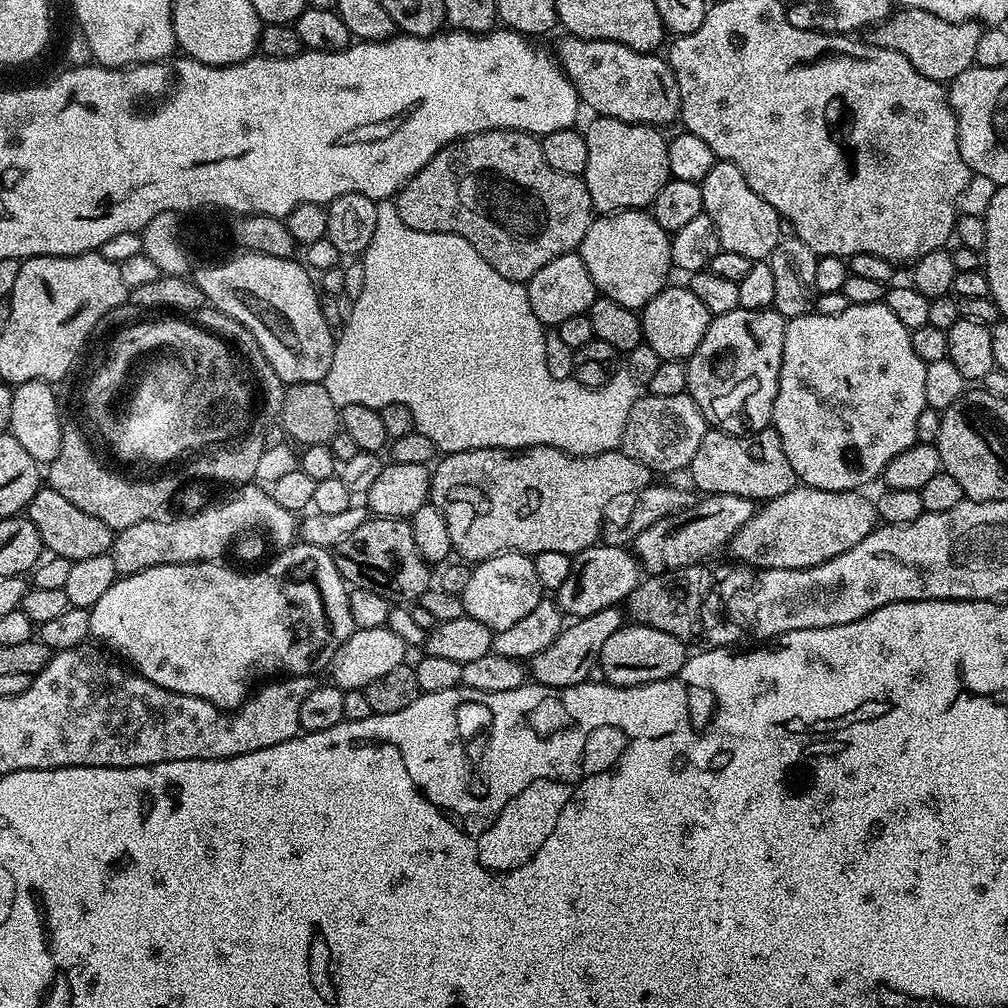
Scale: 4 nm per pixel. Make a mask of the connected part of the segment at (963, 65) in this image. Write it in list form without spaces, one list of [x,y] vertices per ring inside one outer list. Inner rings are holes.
[[[902,8],[889,16],[878,30],[881,47],[902,54],[923,77],[946,84],[975,65],[974,49],[978,47],[982,28],[974,20],[950,23],[929,11]]]

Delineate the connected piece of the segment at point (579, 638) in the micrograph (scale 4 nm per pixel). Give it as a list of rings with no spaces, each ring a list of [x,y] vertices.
[[[619,607],[598,610],[598,614],[573,619],[564,631],[558,634],[558,638],[554,638],[554,642],[550,642],[546,650],[542,650],[542,654],[532,657],[531,679],[537,684],[545,684],[548,688],[569,688],[585,683],[589,679],[588,667],[591,664],[593,667],[599,661],[602,646],[606,646],[606,641],[624,627],[625,623],[625,613]]]

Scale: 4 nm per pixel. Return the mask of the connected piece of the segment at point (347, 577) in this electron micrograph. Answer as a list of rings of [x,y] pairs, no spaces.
[[[385,516],[369,518],[358,526],[332,552],[332,560],[338,566],[345,584],[352,588],[374,590],[390,602],[408,606],[419,601],[420,595],[433,583],[430,566],[422,558],[414,542],[414,530],[407,519],[395,520]]]

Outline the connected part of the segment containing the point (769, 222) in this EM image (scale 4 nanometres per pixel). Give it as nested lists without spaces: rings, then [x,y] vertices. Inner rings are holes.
[[[725,160],[719,161],[706,174],[706,178],[699,183],[702,190],[703,212],[710,218],[714,218],[714,226],[718,229],[718,238],[721,248],[734,250],[734,254],[742,254],[754,262],[767,261],[772,255],[774,246],[782,239],[780,234],[780,215],[754,190],[750,190],[750,182],[734,166]]]

